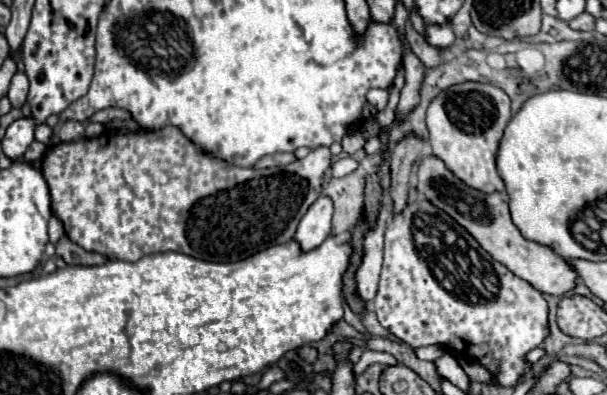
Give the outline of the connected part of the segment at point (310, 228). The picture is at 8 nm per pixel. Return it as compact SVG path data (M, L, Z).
M324 194L318 196L318 200L308 208L304 218L298 224L296 240L302 244L302 250L314 250L324 242L324 238L330 234L330 220L334 214L332 200Z

